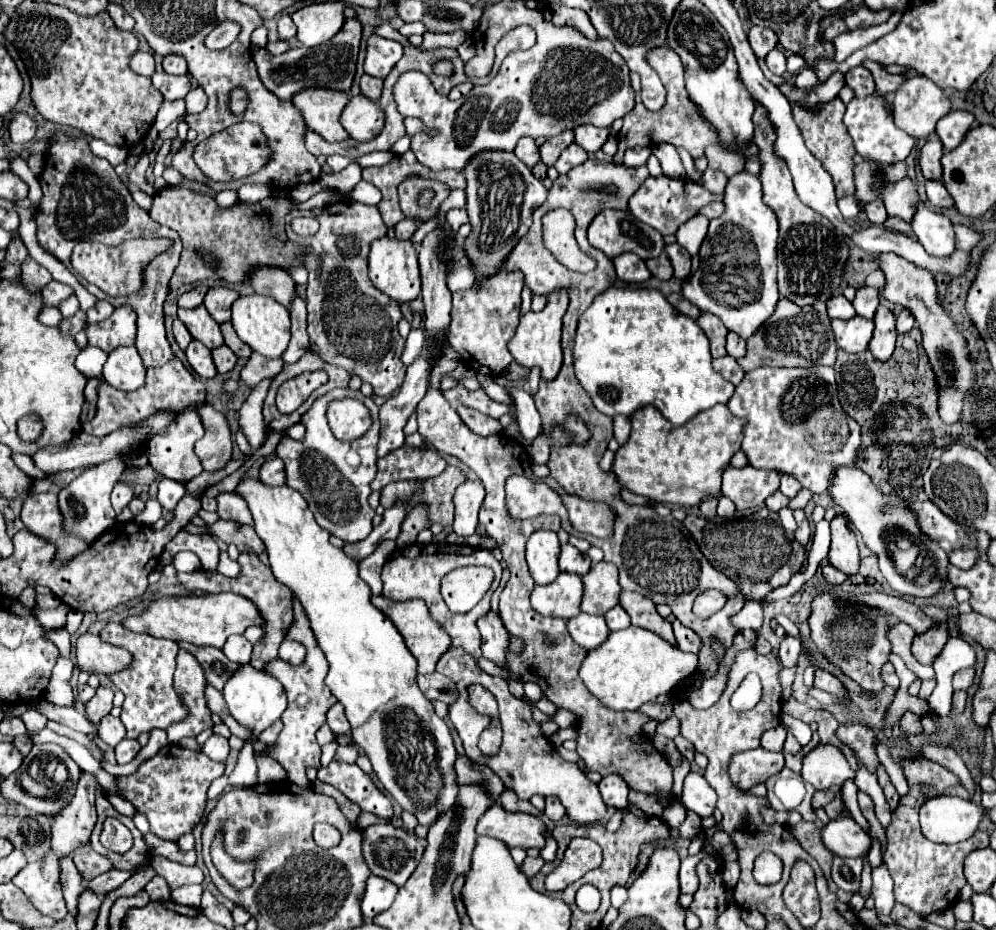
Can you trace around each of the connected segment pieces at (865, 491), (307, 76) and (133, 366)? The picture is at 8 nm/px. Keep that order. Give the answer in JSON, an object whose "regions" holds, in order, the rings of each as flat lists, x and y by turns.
{"regions":[[[851,466,851,468,839,468,839,470,835,472,835,478,833,478,833,484,831,484,829,494,833,496,835,506,839,506,839,508,853,520,853,524,855,524,857,530,861,532,861,536,863,536,867,548,871,548,871,550,877,554,877,558,879,558,879,568,881,568,885,580,889,582,889,586,891,586,895,592,899,592,899,594,909,594,909,596,929,596,929,594,935,594,935,592,939,590,939,586,943,584,941,578,935,578,935,580,937,580,937,588,933,588,933,586,929,588,929,584,923,584,923,586,925,586,925,588,923,588,923,586,919,586,919,584,915,584,915,582,909,582,907,578,899,576,897,570,895,570,893,558,891,558,889,550,887,550,887,544,883,542,883,532,889,530,889,528,895,528,895,530,899,530,901,534,917,534,917,536,923,536,921,530,919,530,919,524,917,524,915,512,907,506,907,500,905,500,905,498,883,494,883,492,871,482,871,478,869,478,863,470,855,468,855,466]],[[357,18,345,20,341,32,331,38,329,42,315,46,315,48,291,48,281,56,273,56,267,50,255,50,253,60,257,64,257,72,261,82,269,92,273,92,281,100,291,100,295,92,307,86,317,86,317,88,329,88,329,90,343,90,349,92,353,76,355,76,355,64,357,64,357,54,359,54,359,44,361,44,361,32,363,26]],[[123,346,109,352,103,366,103,378,117,390,133,392,145,382,145,366,135,346]]]}

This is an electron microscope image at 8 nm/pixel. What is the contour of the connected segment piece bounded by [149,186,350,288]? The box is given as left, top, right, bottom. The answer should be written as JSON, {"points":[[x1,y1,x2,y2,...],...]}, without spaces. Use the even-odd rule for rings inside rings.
{"points":[[167,186,153,196,153,206,149,216,173,228,185,246,185,256,181,256,179,266,171,278,171,288,181,288,201,280,223,280,227,284,249,284,249,278,259,266,275,266,275,268,291,268,303,266,307,248,291,242,285,234,285,216,291,210,309,210,309,208,325,208,341,201,349,202,349,198,321,192,307,202,295,202,291,196,269,196,261,202,235,202,231,208,221,210,215,196,201,194,189,188]]}

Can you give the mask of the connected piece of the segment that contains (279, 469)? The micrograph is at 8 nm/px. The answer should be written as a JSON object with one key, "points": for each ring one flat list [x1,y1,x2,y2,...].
{"points":[[267,458,261,466,259,480,267,486,283,486,285,484,285,470,279,458]]}

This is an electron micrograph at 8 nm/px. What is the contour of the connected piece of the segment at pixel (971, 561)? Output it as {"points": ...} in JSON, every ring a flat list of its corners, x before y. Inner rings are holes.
{"points":[[971,548,971,550,953,550,949,554,949,562,953,566,959,566,961,570,969,570,971,566,975,566,975,560,979,560,979,552,975,548]]}

